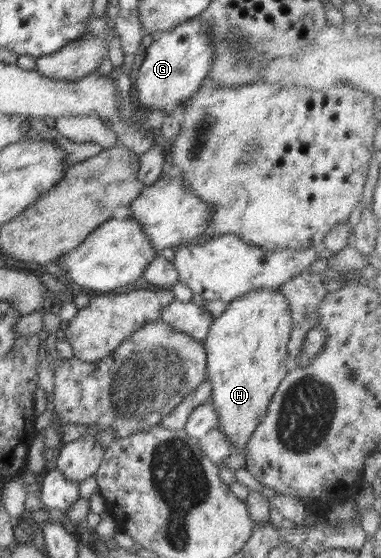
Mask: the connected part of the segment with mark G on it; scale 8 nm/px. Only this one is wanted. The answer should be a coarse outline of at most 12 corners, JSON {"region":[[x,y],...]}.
{"region":[[194,19],[147,39],[136,102],[169,114],[208,79],[213,46]]}

